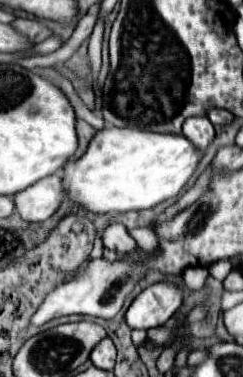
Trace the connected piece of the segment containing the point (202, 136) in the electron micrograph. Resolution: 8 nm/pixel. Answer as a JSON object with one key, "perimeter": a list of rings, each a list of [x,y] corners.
{"perimeter":[[[194,116],[184,122],[182,134],[160,134],[114,126],[104,128],[96,132],[80,160],[64,166],[64,188],[70,192],[74,202],[96,214],[144,210],[172,200],[180,196],[188,182],[192,182],[198,164],[204,158],[202,150],[206,150],[214,140],[214,126],[206,116]]]}

